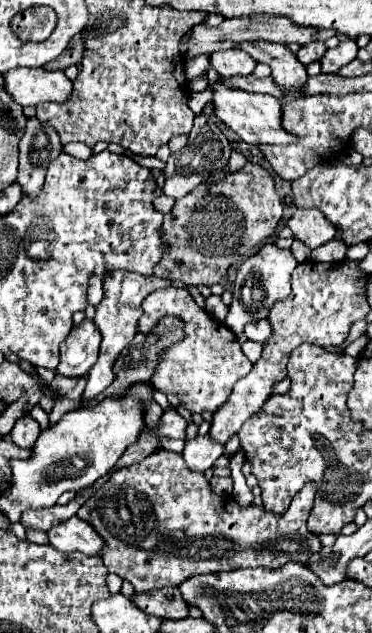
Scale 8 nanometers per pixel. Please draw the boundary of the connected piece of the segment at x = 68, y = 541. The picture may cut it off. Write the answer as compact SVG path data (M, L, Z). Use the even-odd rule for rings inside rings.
M77 515L51 527L47 535L49 535L49 545L63 553L79 551L85 555L99 555L103 545L97 531L89 523L81 521Z

